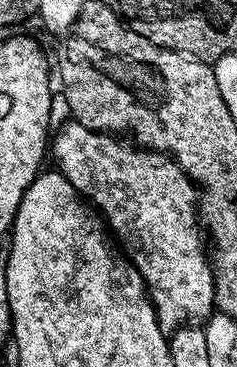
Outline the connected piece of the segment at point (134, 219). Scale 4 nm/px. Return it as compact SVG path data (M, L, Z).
M66 120L59 130L57 127L52 138L53 165L66 177L68 184L72 184L72 188L78 190L87 203L97 207L105 225L112 231L117 245L146 281L146 293L150 295L150 303L154 305L162 331L173 332L187 324L205 323L216 310L215 273L211 255L208 253L208 242L200 225L199 187L169 154L148 150L125 137L114 136L114 206L106 206L106 202L110 202L110 194L90 194L90 190L94 190L90 182L102 182L102 178L98 178L98 170L86 170L90 162L98 166L98 158L102 158L102 133L101 130L94 130L94 138L98 138L98 142L90 146L90 138L86 138L84 124Z

